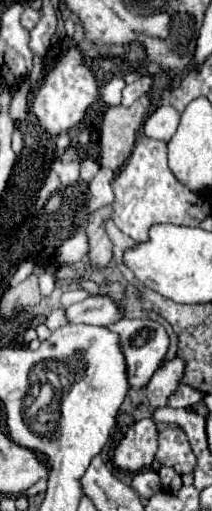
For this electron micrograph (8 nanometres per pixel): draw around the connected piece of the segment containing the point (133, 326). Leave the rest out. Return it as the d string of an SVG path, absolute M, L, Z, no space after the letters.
M121 319L117 323L111 323L109 329L119 335L125 365L127 365L129 387L131 389L145 387L149 383L151 375L157 371L157 367L165 359L165 353L167 353L167 347L169 347L169 337L167 337L165 329L159 323L151 321L151 319Z

